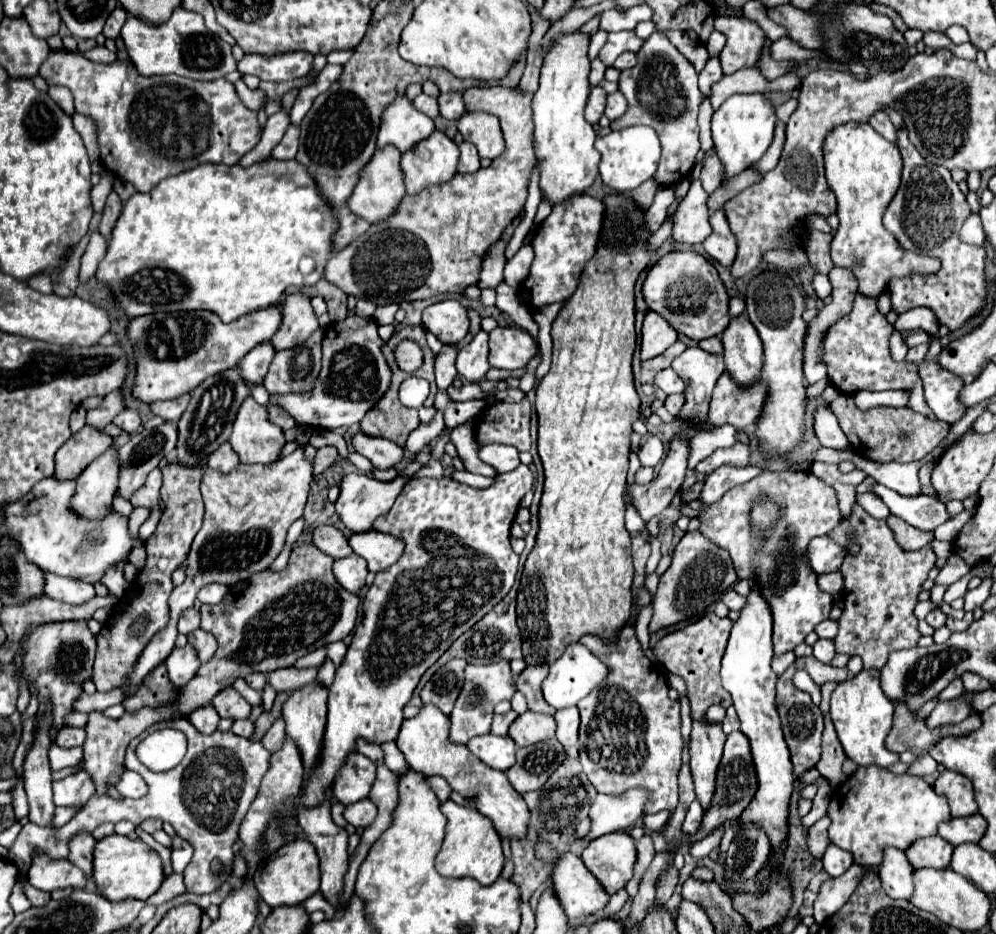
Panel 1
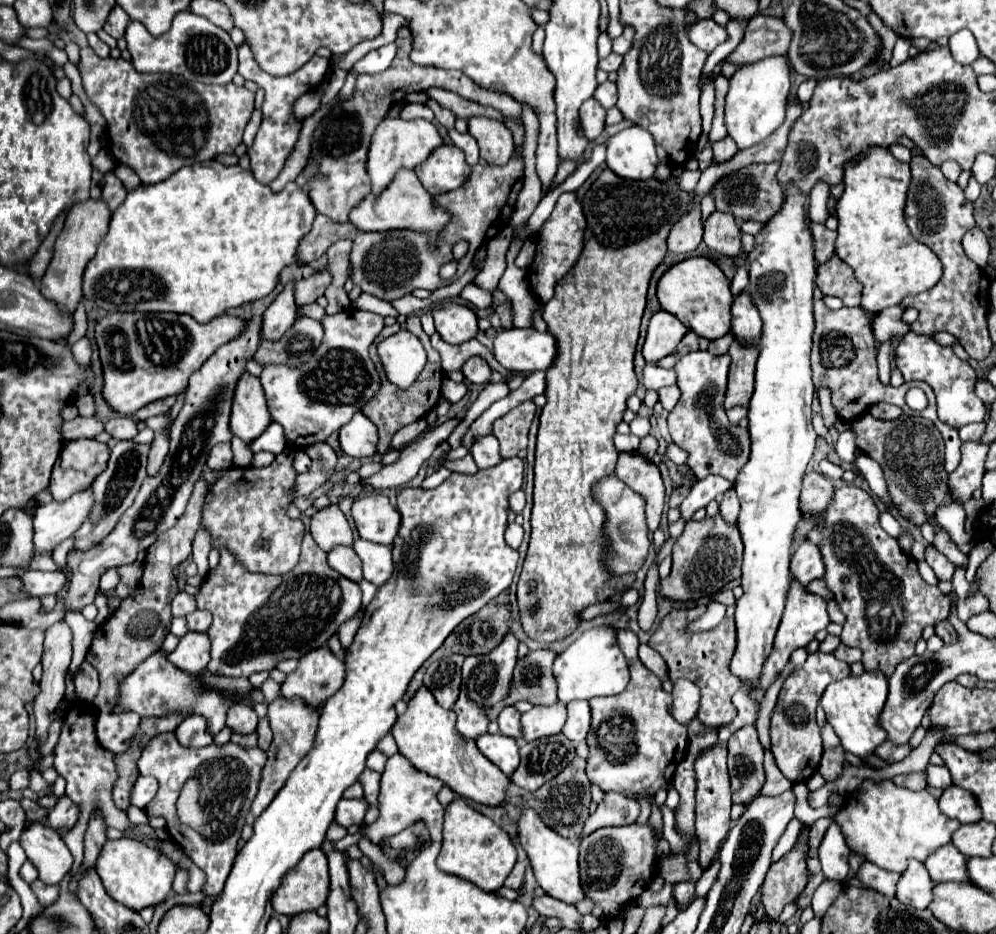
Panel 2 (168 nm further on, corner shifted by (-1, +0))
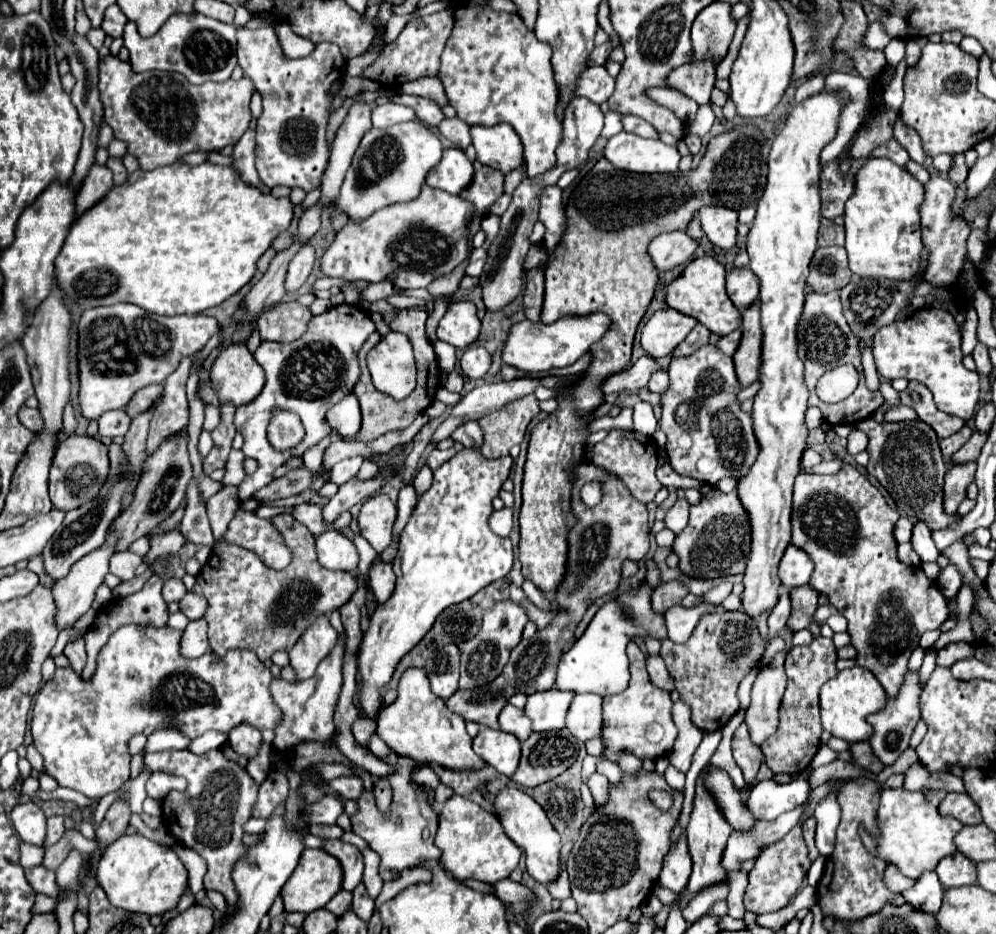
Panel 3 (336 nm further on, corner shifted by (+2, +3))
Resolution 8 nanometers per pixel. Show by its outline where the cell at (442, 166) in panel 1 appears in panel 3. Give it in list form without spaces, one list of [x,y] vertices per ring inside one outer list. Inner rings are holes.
[[[445,149],[441,163],[427,175],[427,185],[447,191],[461,193],[473,179],[473,163],[461,149]]]

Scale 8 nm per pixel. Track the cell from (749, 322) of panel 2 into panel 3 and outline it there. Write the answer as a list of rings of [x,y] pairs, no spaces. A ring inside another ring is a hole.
[[[749,267],[731,269],[727,273],[727,295],[739,311],[745,311],[759,297],[759,279],[751,275]]]

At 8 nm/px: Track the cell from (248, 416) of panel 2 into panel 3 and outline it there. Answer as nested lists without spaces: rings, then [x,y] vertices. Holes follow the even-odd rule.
[[[233,343],[215,359],[211,381],[219,393],[219,401],[243,405],[253,401],[263,389],[265,371],[253,359],[245,343]]]

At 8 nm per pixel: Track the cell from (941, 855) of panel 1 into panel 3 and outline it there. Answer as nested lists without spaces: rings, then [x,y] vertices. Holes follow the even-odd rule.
[[[959,851],[953,857],[941,859],[935,871],[945,889],[975,885],[975,863],[965,855],[961,855]]]

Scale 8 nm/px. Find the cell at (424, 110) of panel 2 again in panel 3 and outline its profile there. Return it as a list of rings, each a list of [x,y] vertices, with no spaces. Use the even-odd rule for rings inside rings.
[[[385,103],[373,109],[373,127],[385,129],[391,127],[395,123],[403,123],[403,121],[413,121],[415,113],[413,109],[405,107],[405,105],[395,105],[395,103]]]

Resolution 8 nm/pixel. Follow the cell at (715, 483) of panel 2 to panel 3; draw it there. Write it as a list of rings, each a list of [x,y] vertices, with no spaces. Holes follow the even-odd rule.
[[[681,497],[681,499],[677,499],[677,503],[667,511],[663,523],[665,523],[667,529],[671,529],[675,535],[679,535],[679,533],[685,529],[687,519],[689,519],[689,503],[687,503],[685,497]]]

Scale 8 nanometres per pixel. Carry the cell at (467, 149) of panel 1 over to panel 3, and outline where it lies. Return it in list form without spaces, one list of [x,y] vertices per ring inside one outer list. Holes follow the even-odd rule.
[[[453,117],[453,119],[443,119],[441,123],[439,123],[439,133],[445,137],[445,139],[449,139],[455,147],[459,147],[459,149],[467,149],[469,145],[471,145],[471,135],[469,135],[469,125],[467,123],[463,123],[463,121],[459,121],[457,117]]]

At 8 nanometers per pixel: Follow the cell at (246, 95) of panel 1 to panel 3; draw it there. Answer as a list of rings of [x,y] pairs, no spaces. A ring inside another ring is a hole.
[[[247,129],[245,135],[235,143],[231,167],[235,171],[239,171],[239,179],[243,179],[245,183],[251,183],[251,185],[263,189],[265,193],[271,191],[267,185],[261,183],[257,169],[255,169],[255,131],[253,129]]]

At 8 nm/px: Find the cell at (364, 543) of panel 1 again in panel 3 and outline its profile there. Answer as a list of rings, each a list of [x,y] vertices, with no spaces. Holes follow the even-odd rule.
[[[379,561],[375,567],[371,567],[369,583],[377,597],[377,603],[385,603],[391,597],[391,591],[395,589],[395,573],[391,569],[391,563]]]

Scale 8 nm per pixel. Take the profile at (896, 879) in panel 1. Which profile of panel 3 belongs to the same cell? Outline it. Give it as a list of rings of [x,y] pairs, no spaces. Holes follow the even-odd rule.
[[[927,871],[925,875],[921,875],[915,883],[915,887],[903,891],[903,899],[909,901],[915,909],[937,915],[943,903],[943,893],[945,887],[939,883],[937,873],[935,871]]]

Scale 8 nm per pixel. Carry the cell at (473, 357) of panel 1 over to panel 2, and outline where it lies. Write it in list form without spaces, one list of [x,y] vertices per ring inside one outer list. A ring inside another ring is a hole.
[[[480,356],[468,358],[462,366],[462,374],[472,384],[490,384],[490,380],[492,380],[492,368]]]

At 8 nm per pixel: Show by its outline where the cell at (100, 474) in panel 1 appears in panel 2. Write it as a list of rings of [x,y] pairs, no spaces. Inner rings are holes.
[[[80,490],[72,494],[66,502],[50,502],[36,508],[34,516],[34,550],[48,552],[54,550],[64,538],[72,536],[82,522],[90,516],[94,508],[94,492]]]

